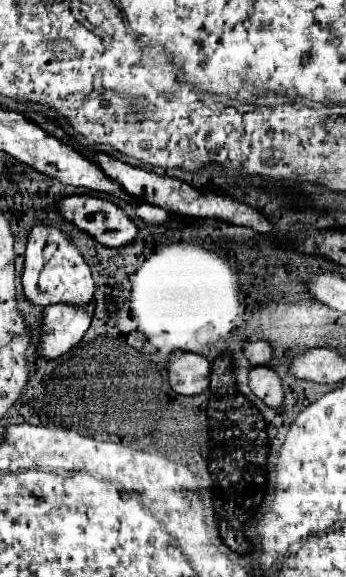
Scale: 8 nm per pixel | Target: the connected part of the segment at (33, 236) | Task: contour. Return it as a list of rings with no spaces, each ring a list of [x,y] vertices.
[[[36,224],[32,226],[28,234],[28,246],[26,246],[26,266],[22,274],[22,286],[24,294],[30,302],[38,306],[68,302],[68,304],[88,304],[94,294],[94,280],[90,274],[90,268],[80,256],[80,250],[70,240],[68,234],[64,234],[58,228],[52,228],[50,224]]]

